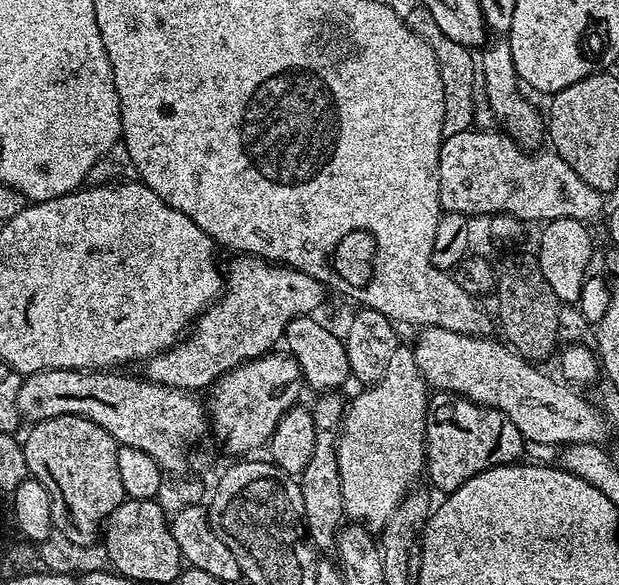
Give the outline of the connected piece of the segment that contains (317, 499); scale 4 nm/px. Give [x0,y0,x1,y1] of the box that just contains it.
[298,393,346,548]

